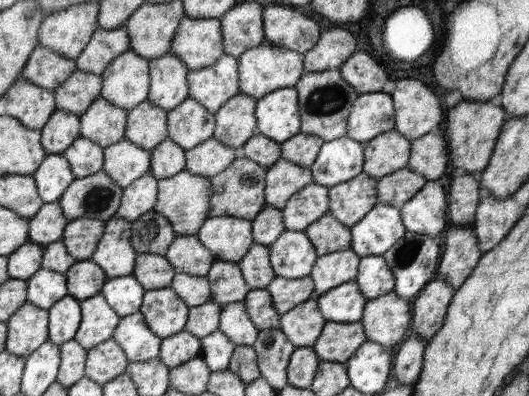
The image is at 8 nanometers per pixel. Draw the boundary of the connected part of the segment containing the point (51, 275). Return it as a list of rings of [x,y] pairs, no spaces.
[[[41,267],[27,279],[27,284],[27,302],[40,309],[49,310],[67,294],[65,274],[51,269]]]

